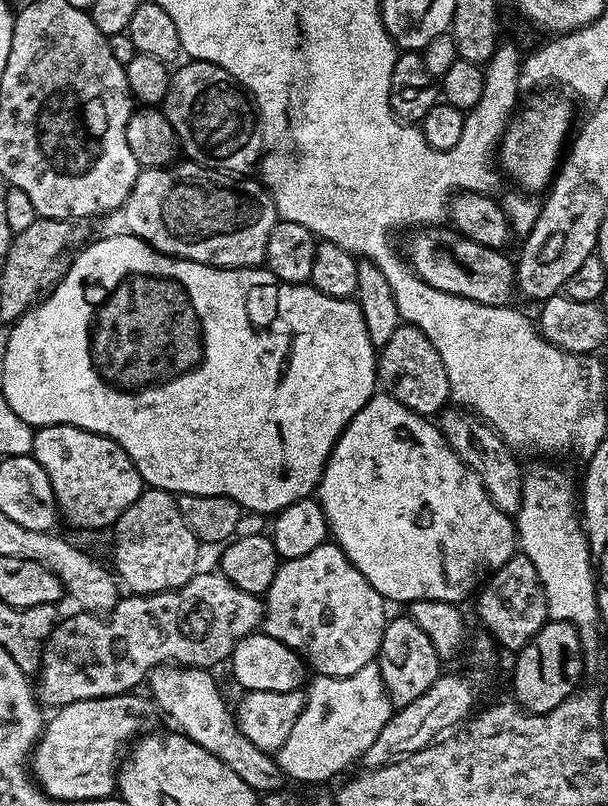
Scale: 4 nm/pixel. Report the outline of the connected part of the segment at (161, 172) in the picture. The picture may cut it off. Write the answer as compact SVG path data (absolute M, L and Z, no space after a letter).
M173 162L163 168L145 168L141 171L140 176L134 182L134 186L130 190L130 194L126 198L122 209L124 215L124 224L131 235L138 237L140 240L146 241L152 248L166 253L167 256L179 256L182 260L193 260L199 264L209 264L215 268L258 268L264 264L266 258L266 242L270 230L274 230L277 222L276 207L272 201L272 196L268 193L268 189L263 183L256 184L252 178L233 178L229 173L217 172L214 168L204 168L201 164L191 162Z

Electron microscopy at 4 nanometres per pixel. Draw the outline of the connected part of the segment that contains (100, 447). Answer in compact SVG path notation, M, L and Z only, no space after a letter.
M45 424L37 427L33 434L31 455L50 478L59 515L63 519L65 516L76 528L111 529L118 517L139 498L146 487L143 478L138 474L136 463L126 454L126 450L122 450L122 446L118 446L118 442L69 424Z

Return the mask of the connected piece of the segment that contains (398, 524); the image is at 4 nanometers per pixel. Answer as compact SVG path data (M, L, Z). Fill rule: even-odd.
M373 394L366 402L366 406L362 406L362 410L358 410L358 414L354 414L354 418L342 430L324 467L318 489L318 499L328 523L331 539L343 550L348 561L368 579L370 586L374 586L374 590L378 590L378 594L388 602L392 600L404 600L403 602L441 600L459 605L460 600L466 599L470 594L472 596L481 587L482 582L487 581L492 573L498 571L518 552L513 517L496 508L490 494L483 488L478 474L468 464L462 462L462 458L449 446L448 440L429 417L419 416L414 410L402 406L402 402L398 402L387 394Z

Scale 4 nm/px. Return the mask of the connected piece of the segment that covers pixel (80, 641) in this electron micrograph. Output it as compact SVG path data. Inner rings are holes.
M204 570L197 571L196 575L190 578L190 582L186 582L186 586L176 588L173 592L155 592L149 596L138 596L135 594L125 595L115 606L113 606L110 614L97 614L94 612L86 612L83 610L76 610L73 616L68 616L59 621L56 627L52 629L52 633L48 636L47 642L44 643L44 649L40 655L40 667L38 675L34 680L34 693L37 701L41 705L47 706L49 709L55 710L61 708L63 704L70 702L78 702L79 700L93 700L94 698L102 698L103 696L123 696L131 693L133 690L145 683L148 678L148 673L154 668L161 666L176 665L181 668L207 668L209 670L215 669L215 664L220 664L231 657L234 646L242 638L251 636L253 632L257 631L264 623L264 602L263 599L254 594L246 594L246 590L238 590L238 586L234 586L234 582L230 582L224 577L223 572L213 570L213 572L204 572Z

